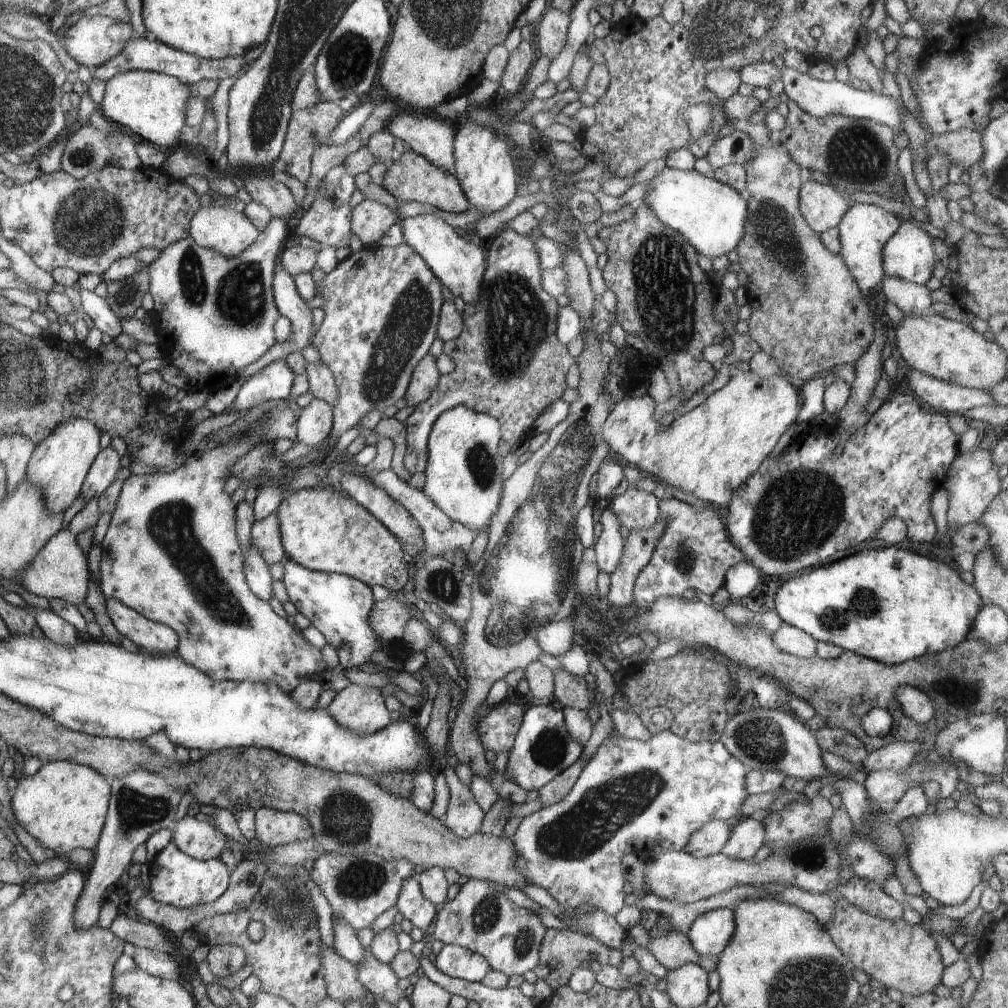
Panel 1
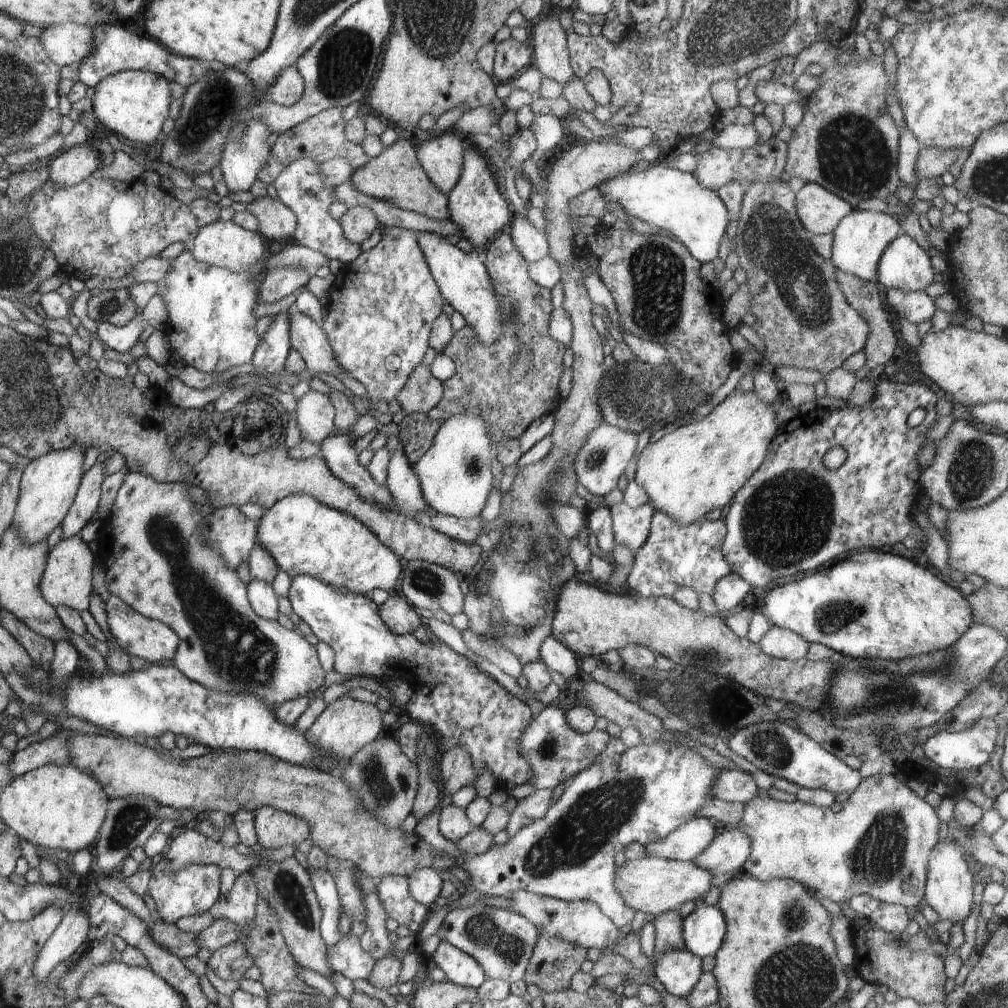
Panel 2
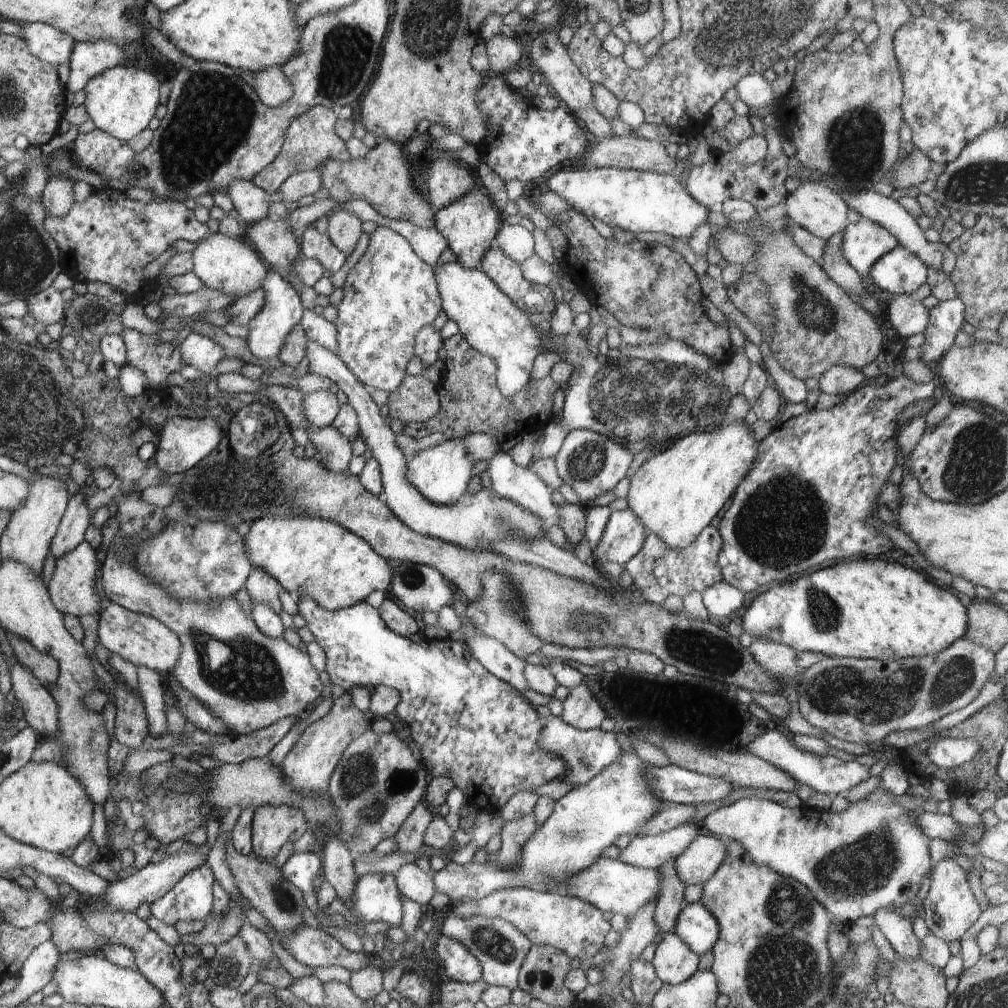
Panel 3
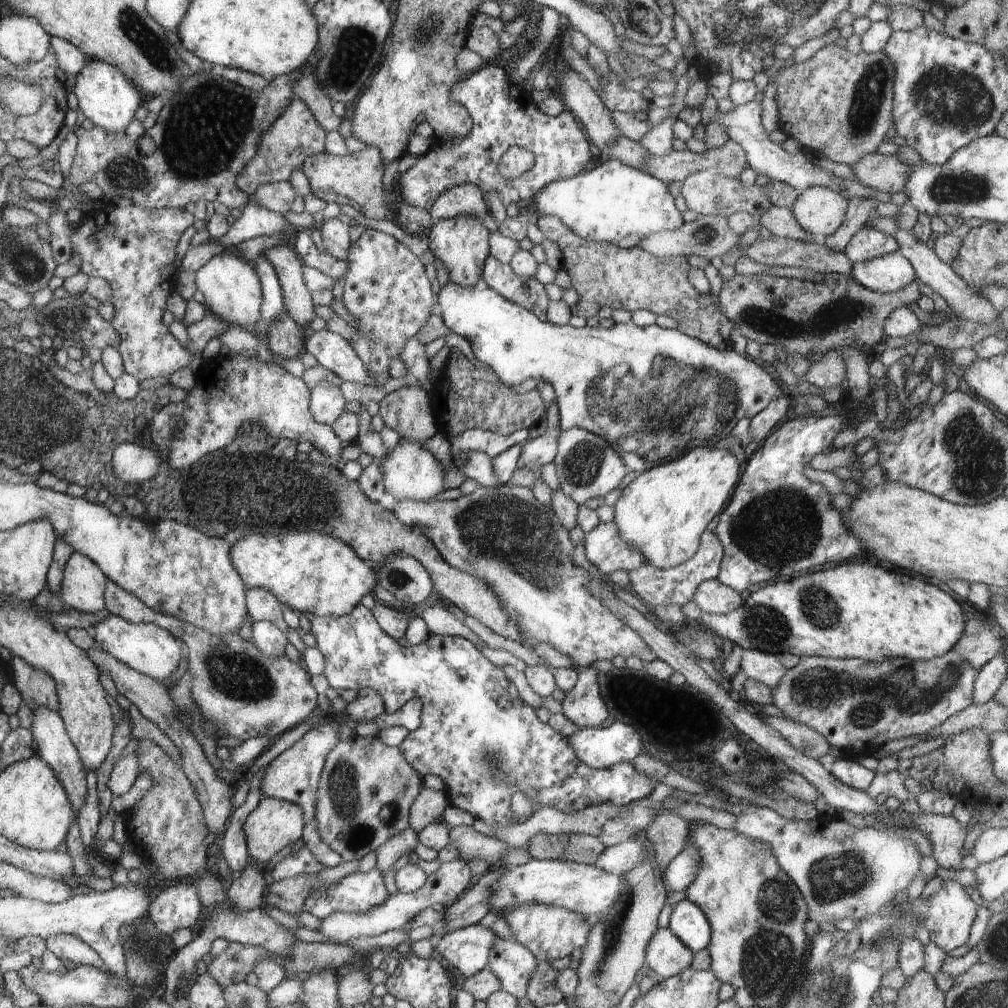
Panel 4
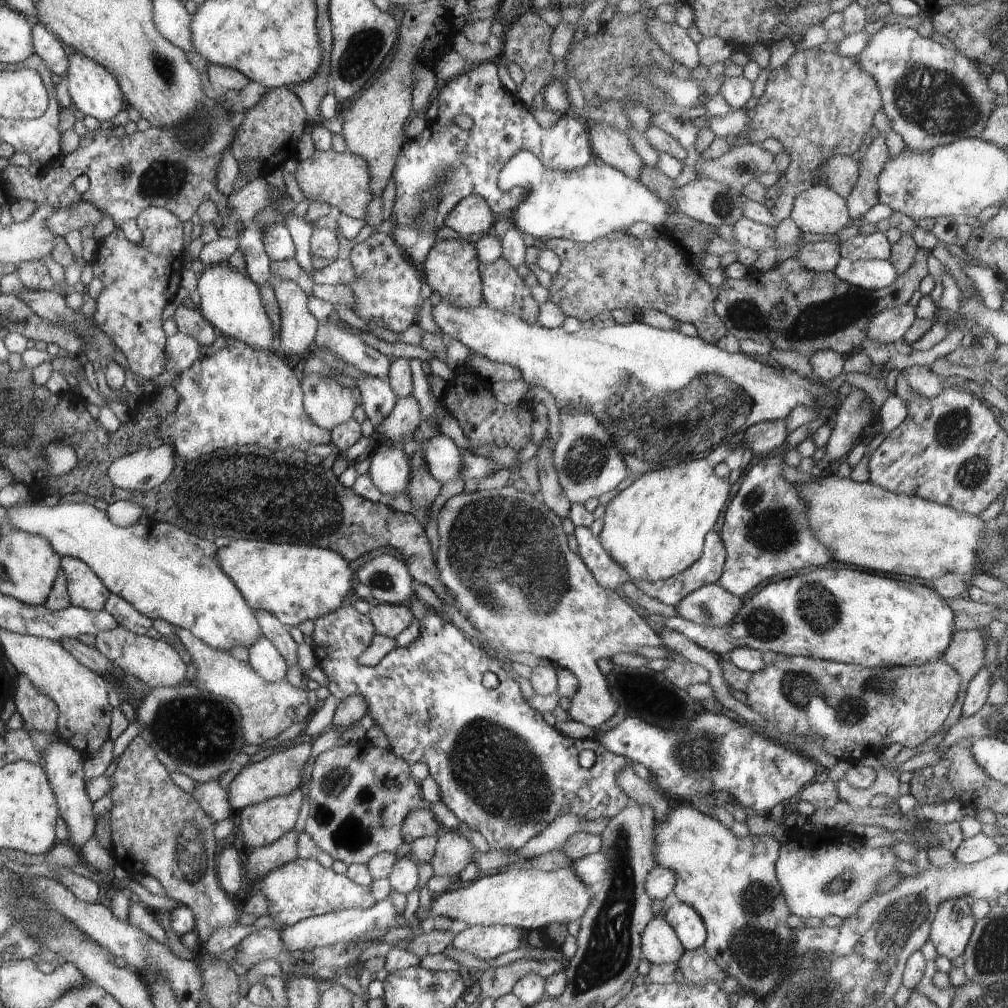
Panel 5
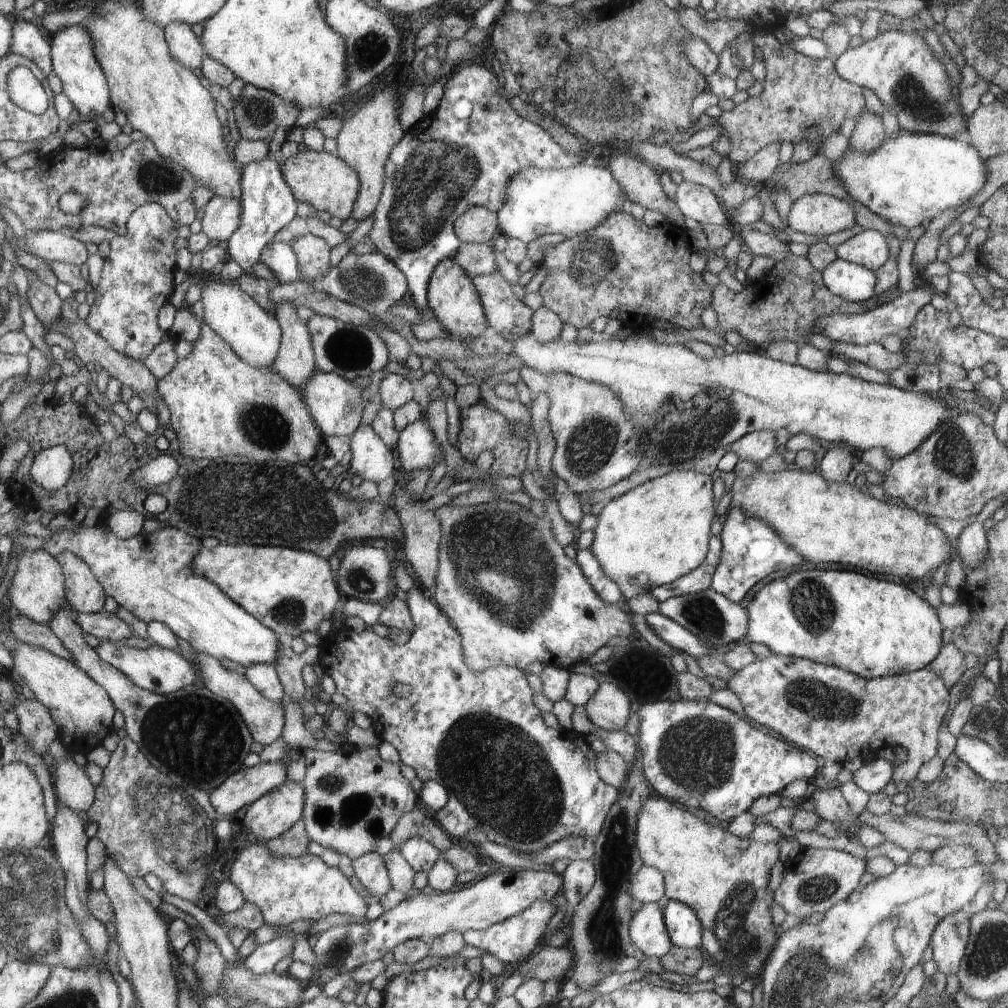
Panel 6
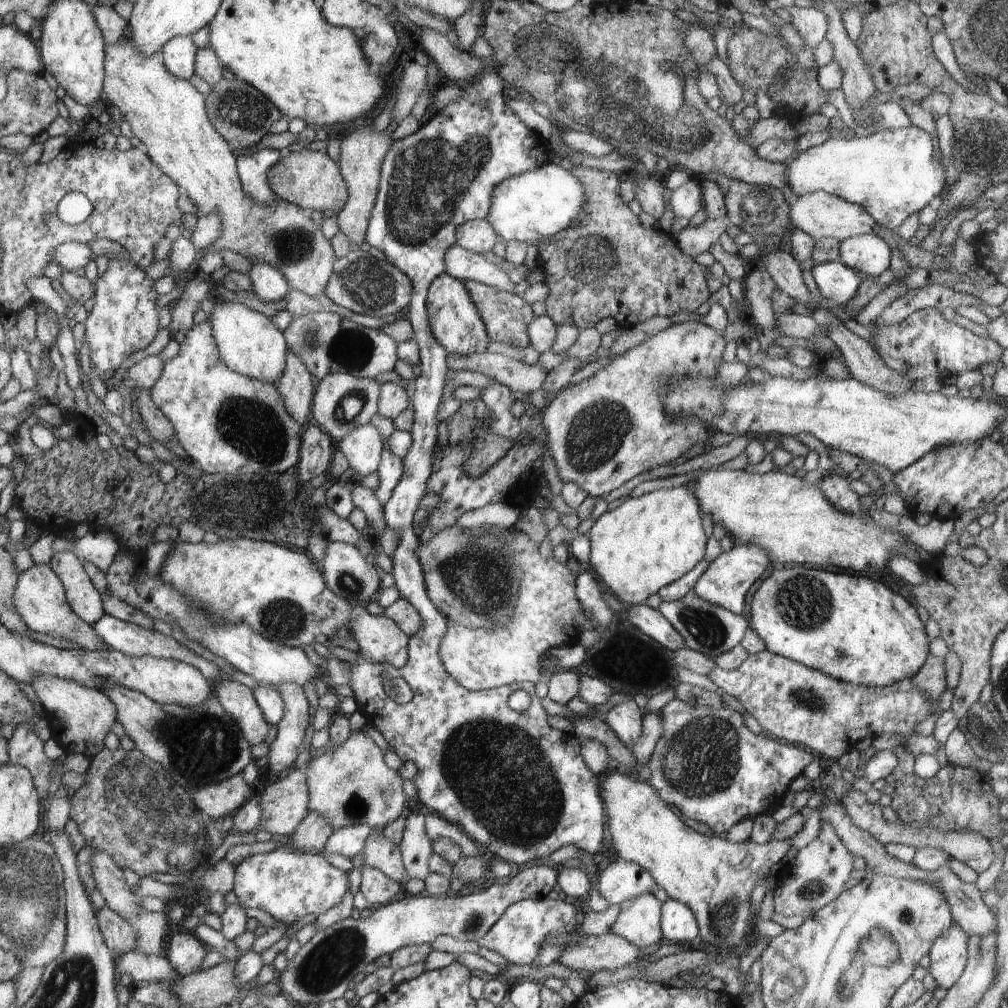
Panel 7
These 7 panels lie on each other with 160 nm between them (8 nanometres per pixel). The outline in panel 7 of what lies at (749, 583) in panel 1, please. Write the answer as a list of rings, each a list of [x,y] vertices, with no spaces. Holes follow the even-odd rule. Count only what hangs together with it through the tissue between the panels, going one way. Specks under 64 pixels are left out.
[[[692,592],[677,601],[663,601],[657,609],[684,638],[686,647],[709,656],[712,660],[738,645],[748,628],[742,615],[735,615],[722,607],[703,601]]]

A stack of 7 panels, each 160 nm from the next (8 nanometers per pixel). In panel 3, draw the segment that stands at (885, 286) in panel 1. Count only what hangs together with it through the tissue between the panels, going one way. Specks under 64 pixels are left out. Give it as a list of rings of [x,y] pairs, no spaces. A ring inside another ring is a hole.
[[[897,295],[890,304],[885,304],[884,308],[889,310],[887,325],[898,339],[906,340],[927,329],[929,308],[915,296]]]

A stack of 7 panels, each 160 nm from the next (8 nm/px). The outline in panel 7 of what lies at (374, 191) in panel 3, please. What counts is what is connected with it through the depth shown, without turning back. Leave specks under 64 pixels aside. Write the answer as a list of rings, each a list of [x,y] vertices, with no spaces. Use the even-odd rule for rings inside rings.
[[[308,148],[300,152],[293,151],[287,158],[278,160],[277,164],[270,168],[268,180],[280,200],[311,211],[337,210],[339,212],[349,198],[346,180],[341,170],[338,170],[336,162],[326,154],[326,151],[312,151]]]

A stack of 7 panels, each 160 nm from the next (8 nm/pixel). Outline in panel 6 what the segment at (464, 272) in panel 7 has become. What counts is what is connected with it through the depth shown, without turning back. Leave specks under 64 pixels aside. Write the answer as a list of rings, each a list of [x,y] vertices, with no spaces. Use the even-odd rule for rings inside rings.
[[[461,243],[458,252],[453,256],[470,276],[491,275],[497,271],[493,246],[484,243]]]

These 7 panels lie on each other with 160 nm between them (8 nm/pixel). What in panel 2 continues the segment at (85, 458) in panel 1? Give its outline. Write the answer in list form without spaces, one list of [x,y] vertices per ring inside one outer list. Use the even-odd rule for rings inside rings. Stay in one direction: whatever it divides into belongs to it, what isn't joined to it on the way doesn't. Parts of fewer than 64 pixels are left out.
[[[72,447],[48,452],[30,461],[21,474],[20,498],[13,516],[13,526],[27,545],[45,541],[61,526],[76,500],[82,478],[82,464],[89,448]]]

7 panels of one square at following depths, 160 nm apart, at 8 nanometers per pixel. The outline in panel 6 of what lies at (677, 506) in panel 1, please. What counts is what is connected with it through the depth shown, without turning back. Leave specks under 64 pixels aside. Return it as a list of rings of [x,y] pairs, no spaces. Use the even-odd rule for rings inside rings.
[[[711,536],[709,551],[702,564],[692,572],[677,578],[673,583],[653,588],[649,593],[659,602],[664,602],[678,595],[699,593],[709,588],[711,578],[721,561],[722,543],[721,538]]]

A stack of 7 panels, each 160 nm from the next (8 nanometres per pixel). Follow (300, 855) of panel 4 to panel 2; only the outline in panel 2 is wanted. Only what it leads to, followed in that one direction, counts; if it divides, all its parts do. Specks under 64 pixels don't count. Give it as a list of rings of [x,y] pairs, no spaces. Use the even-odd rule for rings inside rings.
[[[324,869],[308,870],[312,888],[322,909],[319,926],[322,938],[327,946],[335,945],[344,935],[339,932],[339,918],[343,906],[332,876]]]

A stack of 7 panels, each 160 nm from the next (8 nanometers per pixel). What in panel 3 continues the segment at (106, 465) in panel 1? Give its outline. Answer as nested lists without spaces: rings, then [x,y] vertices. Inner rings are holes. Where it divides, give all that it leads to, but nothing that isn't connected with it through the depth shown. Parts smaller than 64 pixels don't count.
[[[75,494],[69,502],[65,517],[61,520],[60,530],[54,536],[52,552],[54,559],[62,559],[66,552],[74,551],[85,541],[85,532],[91,524],[92,512],[88,508],[86,495]]]

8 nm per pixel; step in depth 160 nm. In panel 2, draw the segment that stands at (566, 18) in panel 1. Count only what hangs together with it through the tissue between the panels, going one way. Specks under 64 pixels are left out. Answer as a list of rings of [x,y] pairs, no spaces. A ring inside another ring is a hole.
[[[554,14],[542,18],[532,32],[532,56],[536,68],[546,78],[556,80],[562,86],[576,78],[570,64],[567,31]]]

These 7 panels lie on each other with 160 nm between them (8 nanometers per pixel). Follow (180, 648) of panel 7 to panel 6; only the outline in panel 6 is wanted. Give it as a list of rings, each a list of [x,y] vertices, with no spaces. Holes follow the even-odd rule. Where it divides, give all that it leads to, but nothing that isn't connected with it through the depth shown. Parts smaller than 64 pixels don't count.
[[[79,613],[74,614],[75,621],[80,625],[84,633],[92,634],[96,638],[119,642],[132,635],[130,625],[119,619],[114,613]]]

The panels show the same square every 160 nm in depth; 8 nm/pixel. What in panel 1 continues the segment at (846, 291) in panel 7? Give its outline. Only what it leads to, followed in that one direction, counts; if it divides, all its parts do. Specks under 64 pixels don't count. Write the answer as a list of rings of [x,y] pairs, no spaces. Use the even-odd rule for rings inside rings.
[[[902,221],[898,231],[886,242],[883,248],[884,272],[886,276],[896,276],[900,280],[908,280],[918,285],[926,285],[933,276],[939,262],[934,251],[934,238],[910,221]]]

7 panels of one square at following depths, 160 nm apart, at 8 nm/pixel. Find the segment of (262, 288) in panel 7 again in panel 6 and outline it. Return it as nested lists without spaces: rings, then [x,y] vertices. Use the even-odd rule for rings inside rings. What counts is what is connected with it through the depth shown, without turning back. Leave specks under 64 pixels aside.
[[[269,243],[262,252],[260,262],[277,276],[278,285],[299,280],[299,260],[290,243]]]

